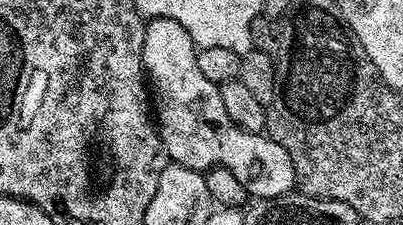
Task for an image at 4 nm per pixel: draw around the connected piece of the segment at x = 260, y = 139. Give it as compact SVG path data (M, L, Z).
M151 19L146 22L141 60L151 84L151 95L155 100L155 126L161 136L161 145L166 156L172 162L202 173L210 167L231 169L231 173L235 173L236 179L242 183L243 189L247 189L250 196L257 199L274 199L290 194L297 178L287 149L283 149L283 145L269 138L268 134L242 131L229 120L227 109L223 109L221 88L218 84L207 81L207 77L203 77L203 72L199 70L197 53L198 48L193 46L187 29L183 29L179 21Z

